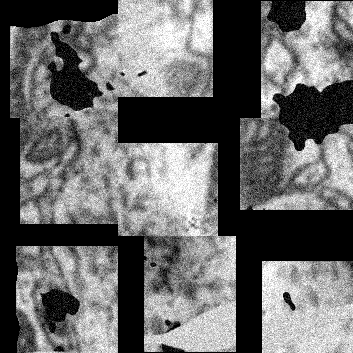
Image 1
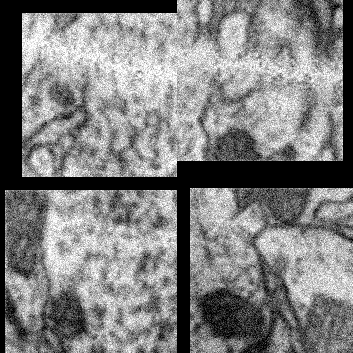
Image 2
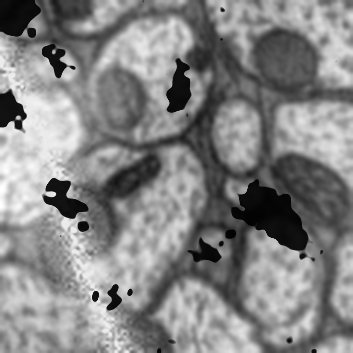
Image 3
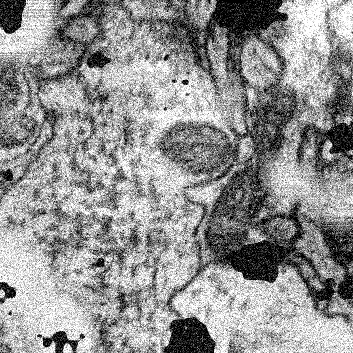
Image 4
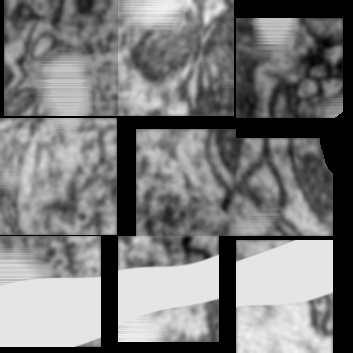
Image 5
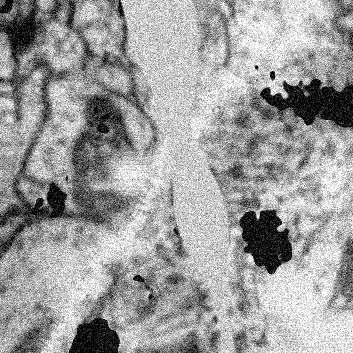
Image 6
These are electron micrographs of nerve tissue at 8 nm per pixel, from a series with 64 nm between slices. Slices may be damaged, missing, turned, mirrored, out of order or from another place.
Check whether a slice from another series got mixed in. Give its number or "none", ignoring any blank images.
3

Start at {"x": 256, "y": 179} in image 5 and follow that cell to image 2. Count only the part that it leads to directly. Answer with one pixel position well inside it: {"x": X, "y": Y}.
{"x": 329, "y": 212}

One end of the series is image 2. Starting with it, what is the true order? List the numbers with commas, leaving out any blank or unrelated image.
2, 6, 1, 4, 5

